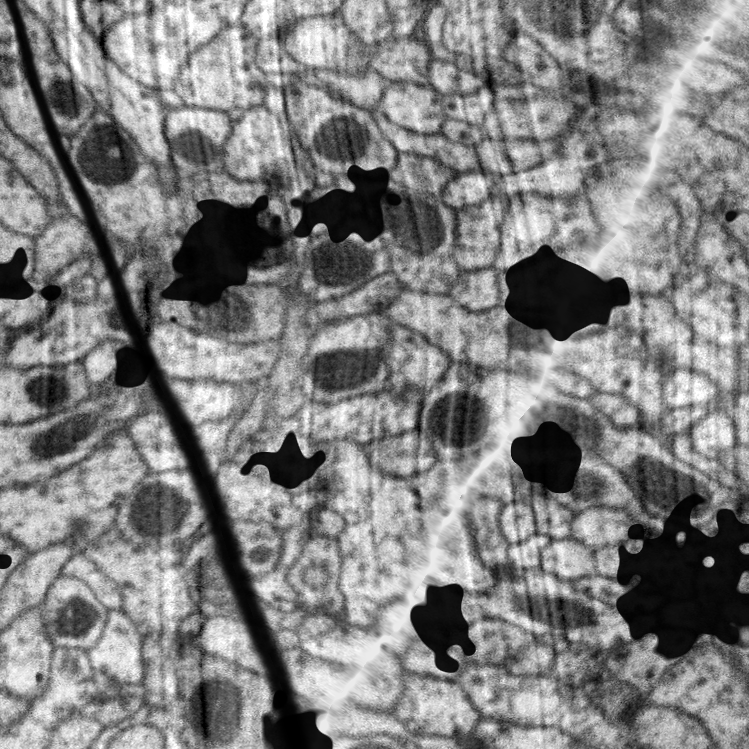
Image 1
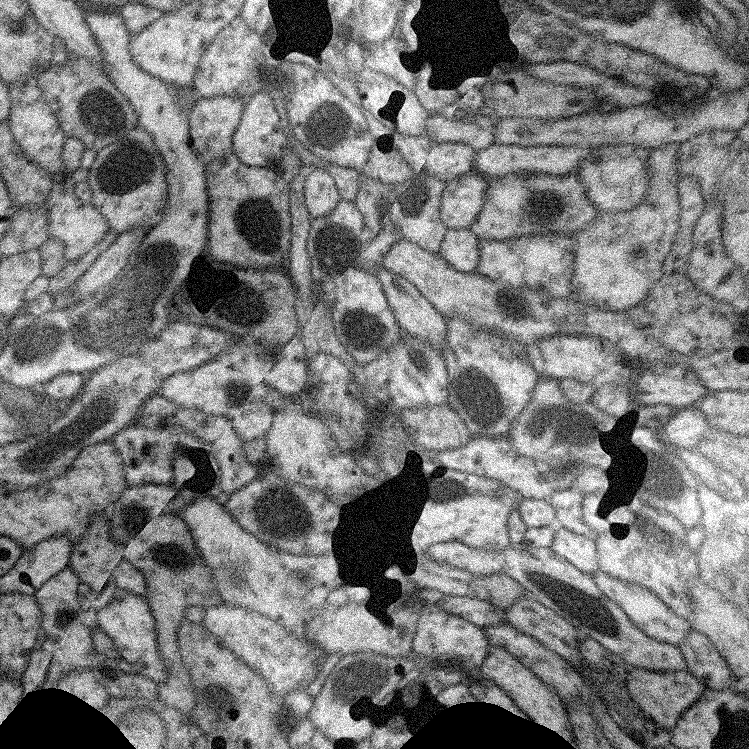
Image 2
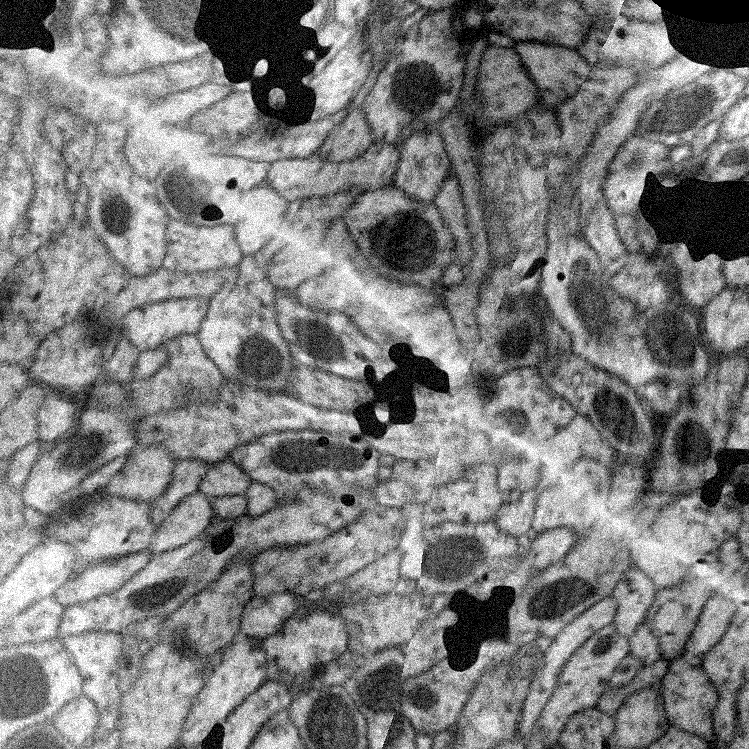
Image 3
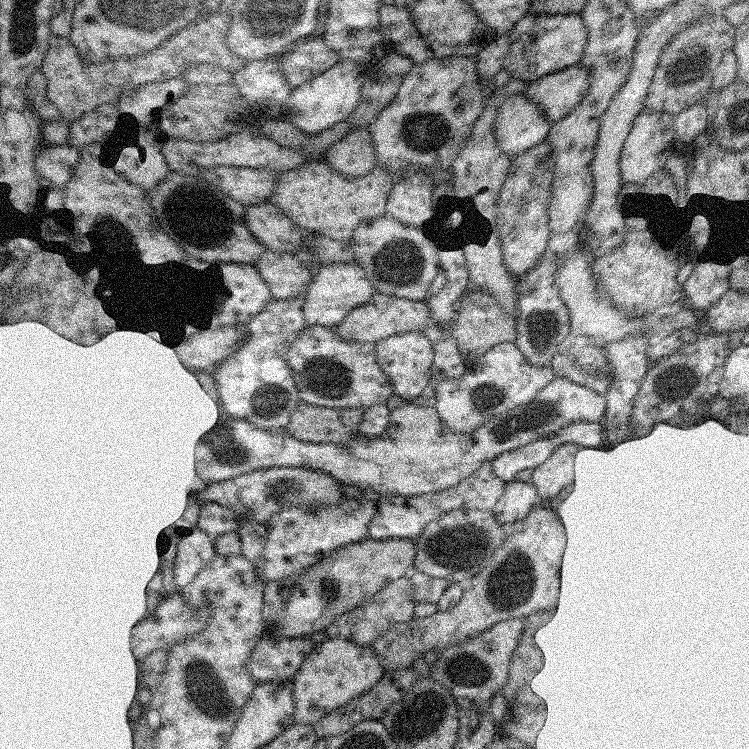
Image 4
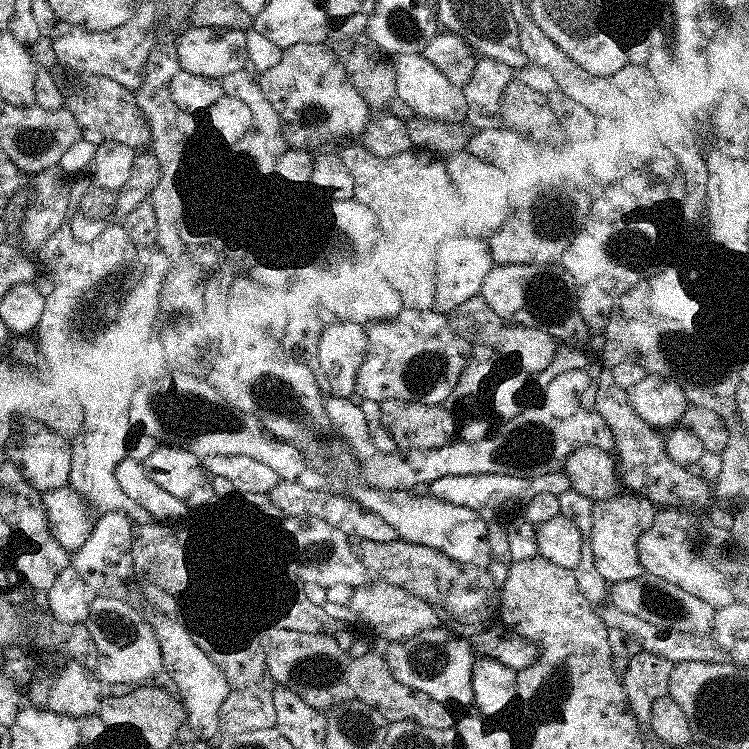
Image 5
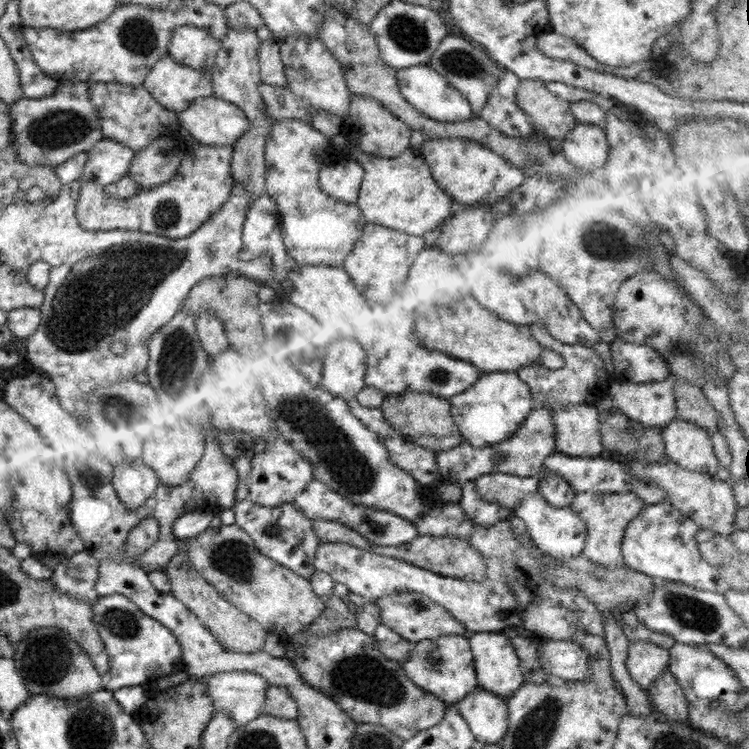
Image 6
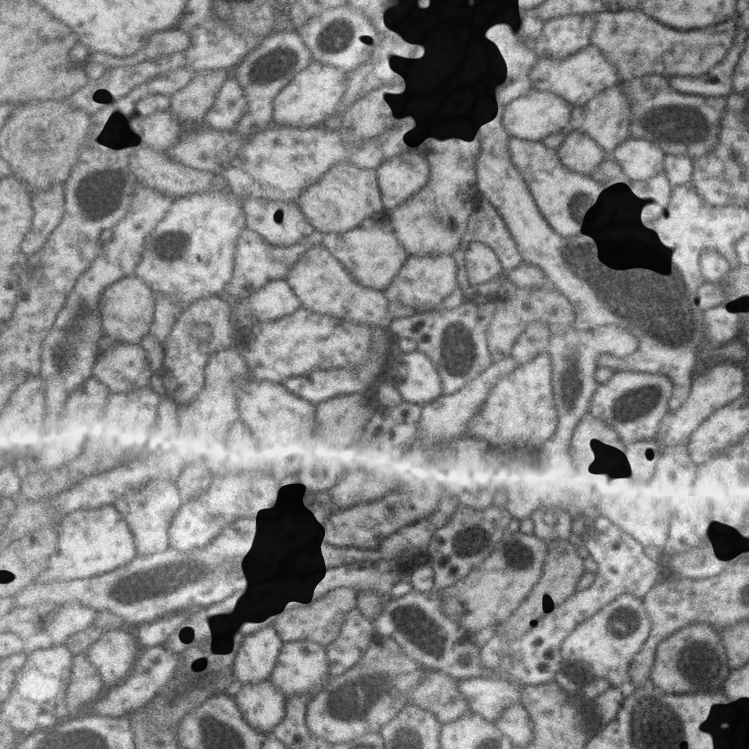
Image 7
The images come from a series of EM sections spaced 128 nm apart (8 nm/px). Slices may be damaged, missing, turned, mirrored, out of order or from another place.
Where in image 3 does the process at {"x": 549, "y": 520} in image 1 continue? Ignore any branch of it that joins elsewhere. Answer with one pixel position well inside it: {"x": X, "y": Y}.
{"x": 188, "y": 474}

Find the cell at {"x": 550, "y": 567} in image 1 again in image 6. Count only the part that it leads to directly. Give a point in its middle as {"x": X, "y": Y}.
{"x": 558, "y": 532}

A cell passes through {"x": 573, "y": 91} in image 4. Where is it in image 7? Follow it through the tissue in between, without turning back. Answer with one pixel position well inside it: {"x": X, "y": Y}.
{"x": 576, "y": 80}

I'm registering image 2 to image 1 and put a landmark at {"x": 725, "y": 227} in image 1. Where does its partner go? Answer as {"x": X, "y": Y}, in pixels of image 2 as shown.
{"x": 719, "y": 249}

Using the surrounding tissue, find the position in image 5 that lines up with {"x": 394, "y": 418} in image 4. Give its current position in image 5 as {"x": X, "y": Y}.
{"x": 359, "y": 412}

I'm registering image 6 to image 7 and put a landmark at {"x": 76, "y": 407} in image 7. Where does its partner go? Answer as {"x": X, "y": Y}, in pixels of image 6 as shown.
{"x": 693, "y": 400}

